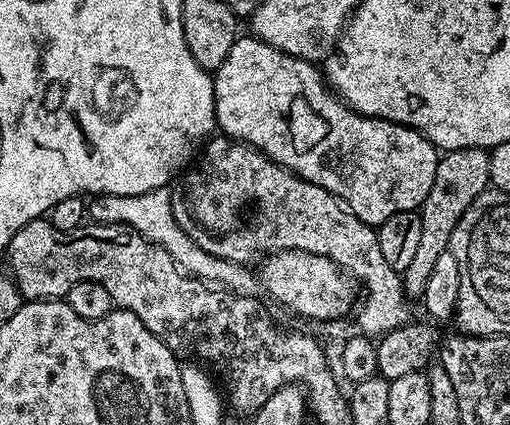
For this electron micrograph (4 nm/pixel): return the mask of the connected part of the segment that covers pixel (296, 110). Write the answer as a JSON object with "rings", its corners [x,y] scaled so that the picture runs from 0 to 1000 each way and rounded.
{"rings":[[[486,85],[478,99],[475,92],[465,113],[449,122],[445,139],[431,151],[429,162],[420,167],[418,174],[422,195],[422,282],[427,304],[431,308],[437,304],[453,325],[465,325],[457,329],[471,329],[475,336],[506,346],[518,362],[537,372],[547,388],[563,393],[565,400],[576,400],[590,416],[602,419],[610,428],[624,428],[639,447],[649,447],[655,456],[665,459],[700,511],[729,536],[749,532],[755,518],[763,518],[763,508],[771,508],[778,499],[822,494],[849,442],[849,424],[857,414],[857,386],[865,369],[863,355],[839,325],[831,325],[820,306],[804,296],[778,287],[761,287],[755,278],[729,278],[696,266],[686,249],[667,238],[655,219],[649,219],[651,224],[641,221],[643,195],[637,184],[637,195],[633,195],[633,184],[625,176],[625,162],[627,158],[620,148],[604,146],[598,136],[578,136],[573,127],[561,127],[557,118],[529,108],[524,99],[506,96],[492,85]]]}

